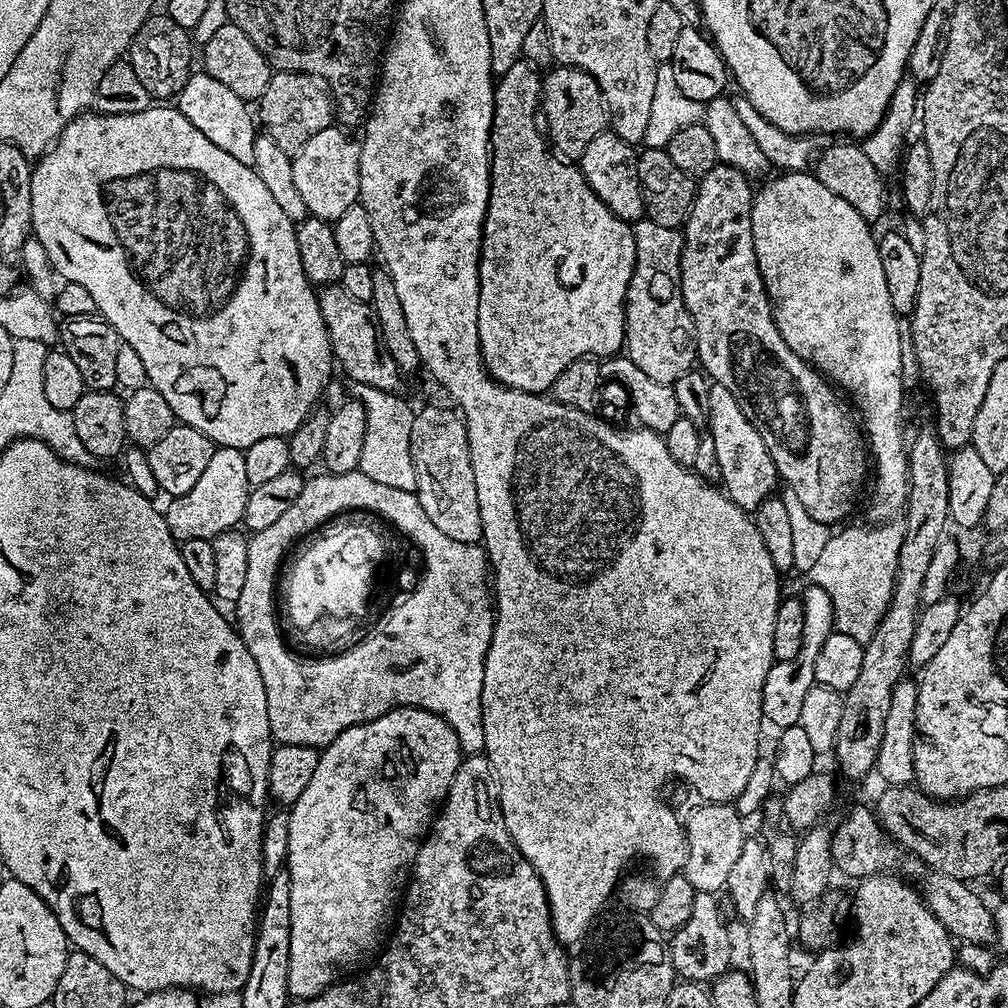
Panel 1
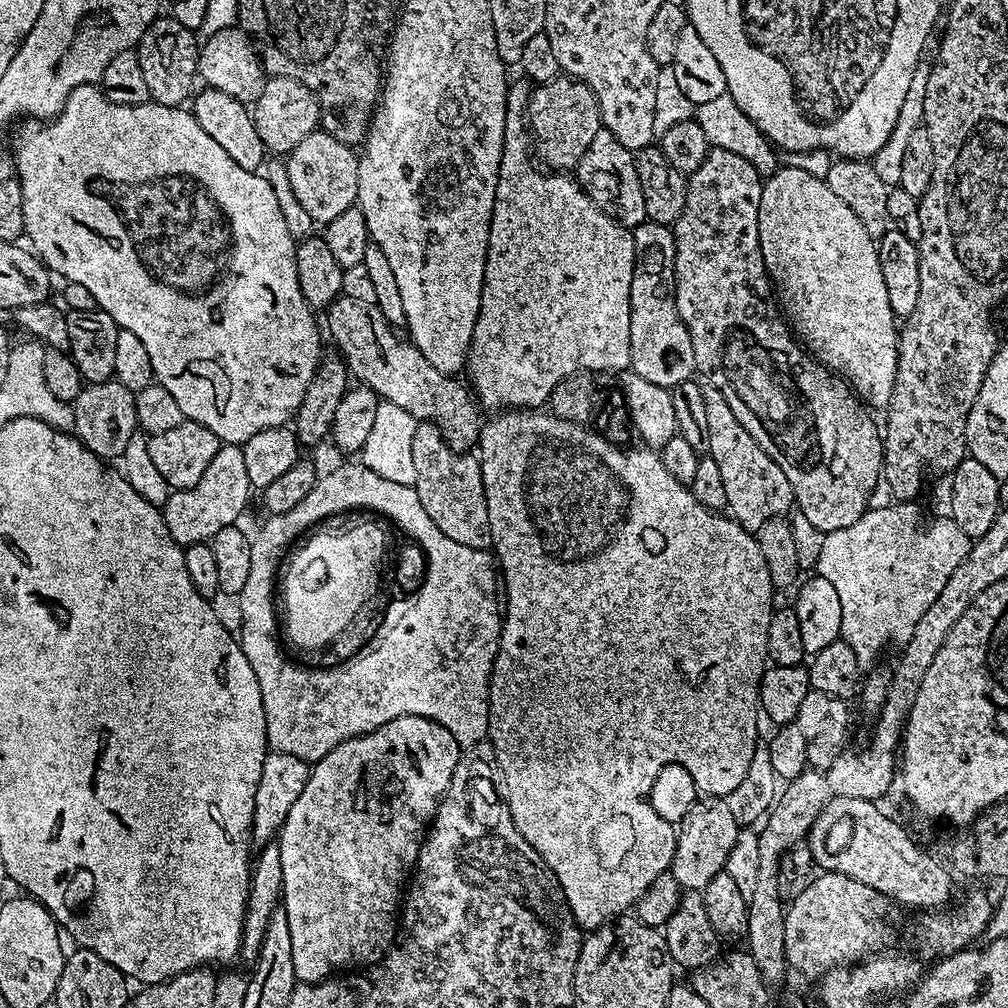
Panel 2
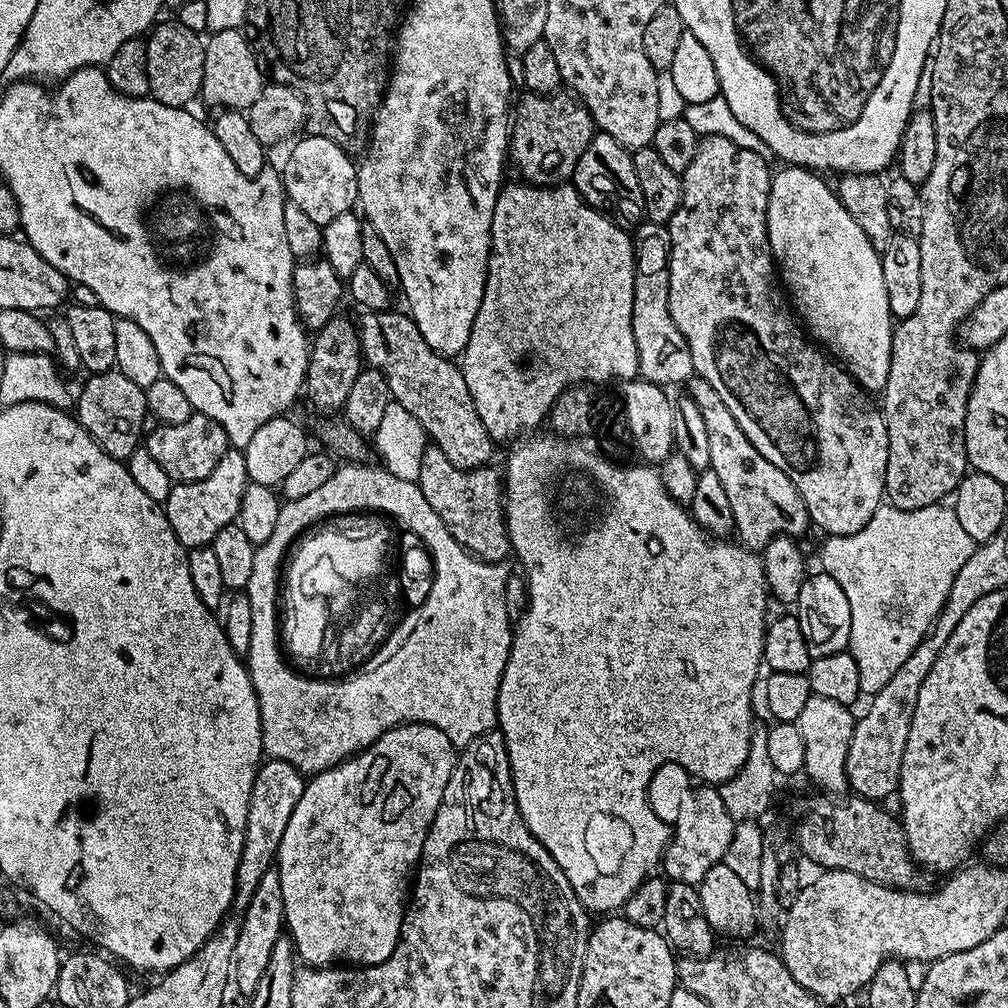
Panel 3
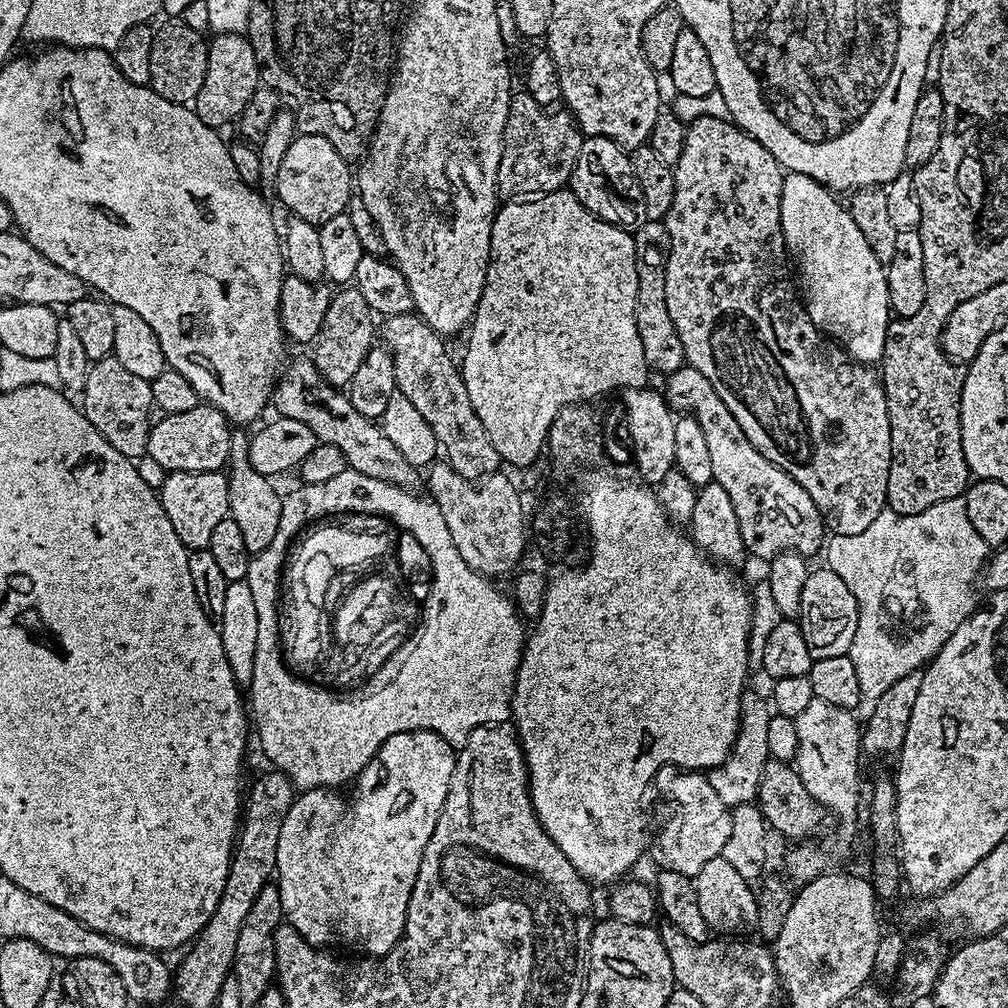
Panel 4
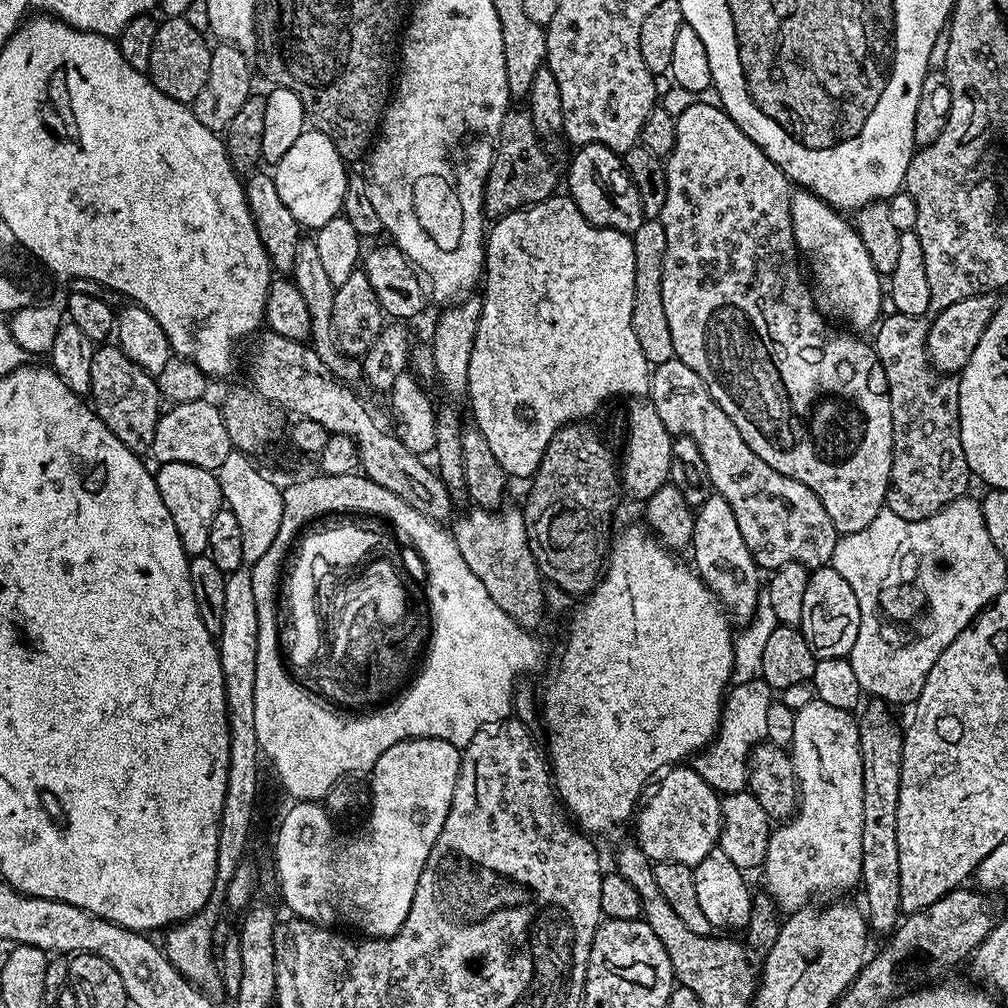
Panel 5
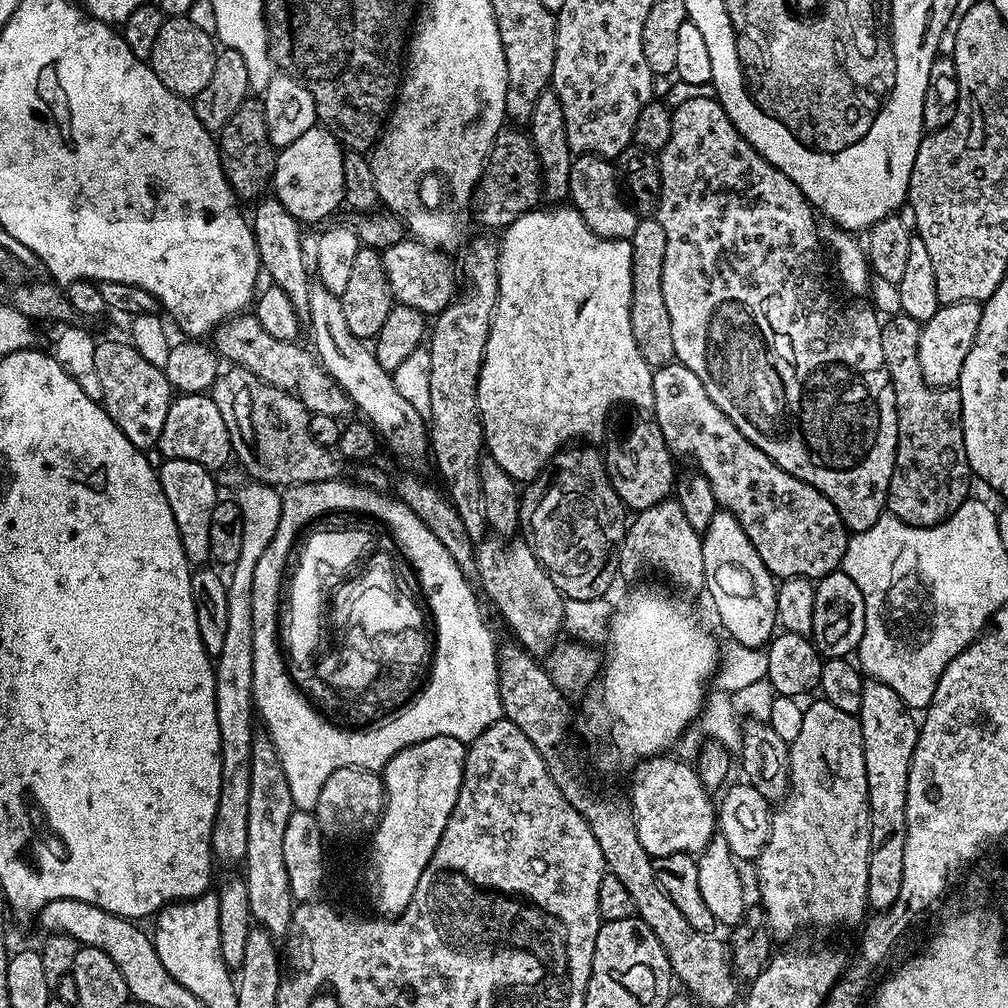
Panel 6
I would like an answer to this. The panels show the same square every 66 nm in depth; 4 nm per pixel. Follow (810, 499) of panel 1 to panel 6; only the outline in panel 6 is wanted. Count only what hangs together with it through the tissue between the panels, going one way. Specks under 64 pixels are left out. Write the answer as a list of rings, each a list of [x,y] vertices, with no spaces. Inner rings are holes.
[[[688,97],[686,102],[671,109],[672,125],[670,138],[658,153],[662,190],[656,207],[655,220],[666,230],[666,258],[662,262],[662,295],[666,298],[666,311],[670,313],[670,335],[674,337],[676,360],[686,370],[694,370],[706,386],[706,394],[714,398],[714,406],[738,426],[738,430],[762,454],[766,454],[782,470],[794,478],[814,486],[838,510],[844,519],[844,527],[855,534],[870,530],[880,516],[885,515],[888,502],[888,487],[894,470],[896,443],[898,442],[898,414],[894,402],[894,386],[882,358],[881,317],[876,317],[872,308],[864,304],[851,304],[848,300],[839,300],[832,293],[828,280],[823,276],[824,256],[822,236],[816,233],[814,209],[802,194],[799,186],[789,176],[782,174],[735,126],[719,100],[712,98]]]

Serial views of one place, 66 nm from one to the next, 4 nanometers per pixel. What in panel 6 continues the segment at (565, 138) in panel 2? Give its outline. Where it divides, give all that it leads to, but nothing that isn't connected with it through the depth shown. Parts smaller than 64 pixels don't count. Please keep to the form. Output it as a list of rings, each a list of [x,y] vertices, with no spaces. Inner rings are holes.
[[[505,126],[500,129],[492,152],[484,163],[476,191],[472,194],[474,220],[475,223],[477,220],[484,230],[507,228],[522,214],[533,211],[542,200],[540,160],[536,156],[529,133],[524,130],[519,132],[516,128],[519,127]]]

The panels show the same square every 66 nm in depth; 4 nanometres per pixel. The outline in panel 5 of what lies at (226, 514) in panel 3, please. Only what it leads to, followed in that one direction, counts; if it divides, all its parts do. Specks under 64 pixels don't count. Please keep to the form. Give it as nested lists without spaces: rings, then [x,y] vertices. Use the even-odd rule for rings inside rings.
[[[170,462],[159,465],[154,475],[158,490],[162,494],[162,502],[166,502],[170,518],[174,518],[174,530],[178,530],[178,538],[185,552],[189,557],[205,555],[210,542],[210,526],[214,523],[214,514],[218,514],[225,503],[215,471],[190,466],[186,462]]]

